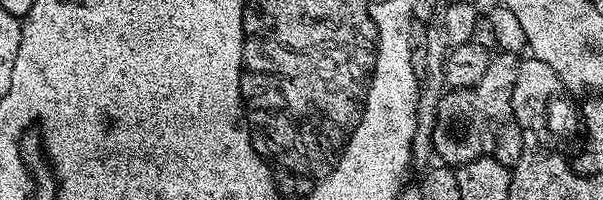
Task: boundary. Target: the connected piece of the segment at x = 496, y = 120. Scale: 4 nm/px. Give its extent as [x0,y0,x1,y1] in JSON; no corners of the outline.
[433,53,518,168]

